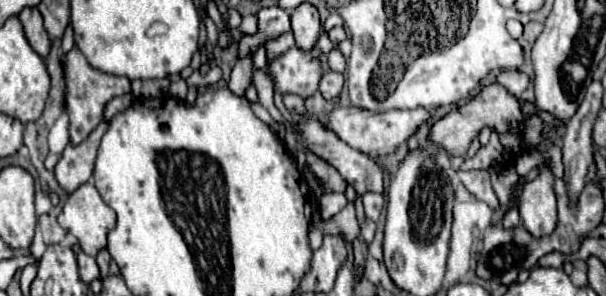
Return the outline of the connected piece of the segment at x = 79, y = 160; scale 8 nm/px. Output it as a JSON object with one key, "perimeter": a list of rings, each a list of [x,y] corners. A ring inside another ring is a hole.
{"perimeter":[[[102,121],[86,141],[82,141],[80,145],[68,145],[62,151],[62,157],[54,167],[54,175],[58,185],[66,193],[76,191],[80,185],[90,181],[94,173],[96,151],[100,147],[100,139],[106,133],[106,129],[108,129],[108,121]]]}

